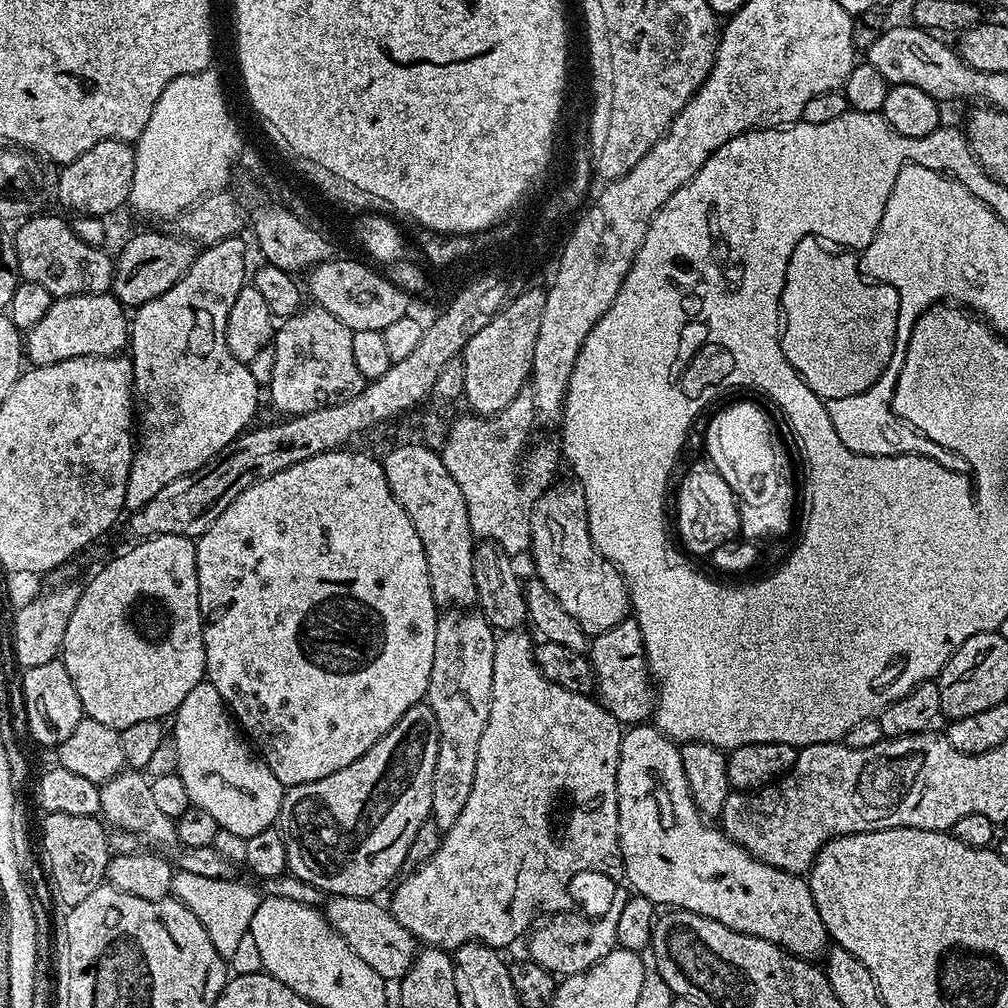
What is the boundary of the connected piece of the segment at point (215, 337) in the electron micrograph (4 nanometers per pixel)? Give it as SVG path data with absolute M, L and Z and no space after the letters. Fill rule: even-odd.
M231 236L197 251L190 270L186 270L186 274L182 274L182 278L174 282L166 294L150 298L150 302L140 305L131 317L130 359L138 439L134 444L130 476L126 478L125 509L144 508L146 502L150 502L150 498L162 490L162 486L174 478L198 470L214 459L251 425L250 420L258 408L260 387L254 381L247 363L234 358L234 354L230 354L230 346L226 346L226 322L230 306L234 306L238 294L245 288L246 273L249 271L243 242Z

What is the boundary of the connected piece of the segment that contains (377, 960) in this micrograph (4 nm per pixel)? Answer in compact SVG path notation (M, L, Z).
M332 896L329 904L323 905L322 911L328 918L328 924L342 938L346 938L346 946L370 966L386 982L399 981L401 976L406 975L416 961L418 941L415 936L406 930L396 919L391 911L384 908L375 899L354 898L353 896Z

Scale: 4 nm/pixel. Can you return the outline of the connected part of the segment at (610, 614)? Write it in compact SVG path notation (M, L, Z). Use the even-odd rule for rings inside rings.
M574 478L557 479L549 484L548 489L537 496L530 510L530 557L536 567L535 579L540 580L558 602L562 602L562 610L582 626L582 630L594 637L610 630L610 626L618 626L629 615L628 587L622 574L594 546L588 529L588 511L586 510L586 494L580 483Z

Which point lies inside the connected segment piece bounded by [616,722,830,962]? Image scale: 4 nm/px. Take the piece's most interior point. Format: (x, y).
(671, 855)

